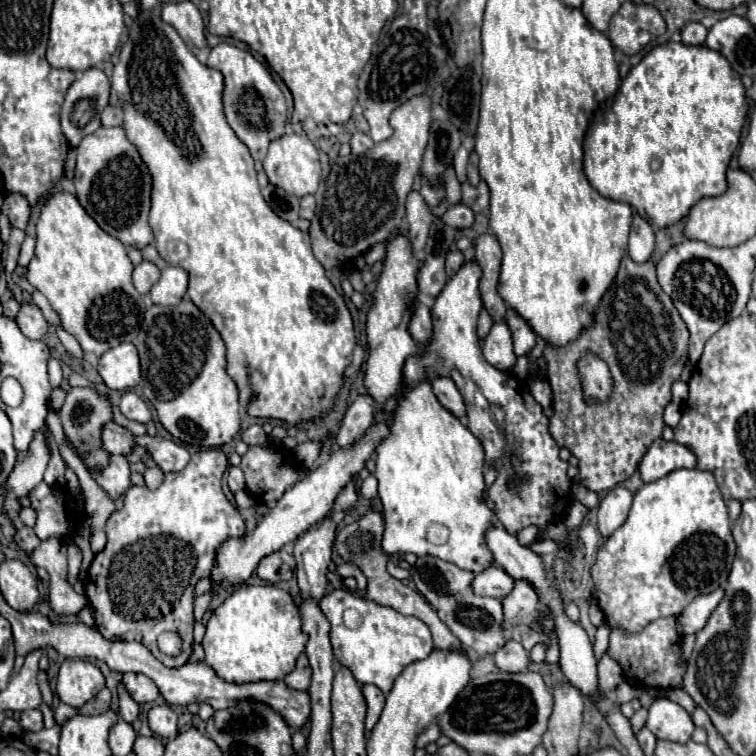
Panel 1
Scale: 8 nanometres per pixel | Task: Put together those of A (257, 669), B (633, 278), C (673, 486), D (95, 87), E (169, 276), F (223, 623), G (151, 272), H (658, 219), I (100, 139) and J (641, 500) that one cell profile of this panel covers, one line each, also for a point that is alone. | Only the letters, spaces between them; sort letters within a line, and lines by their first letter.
A F
B
C J
D
E
G
H
I

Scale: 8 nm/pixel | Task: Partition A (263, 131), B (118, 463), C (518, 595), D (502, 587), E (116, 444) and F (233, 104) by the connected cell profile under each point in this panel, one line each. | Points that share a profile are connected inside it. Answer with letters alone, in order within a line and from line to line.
A F
B
C
D
E

